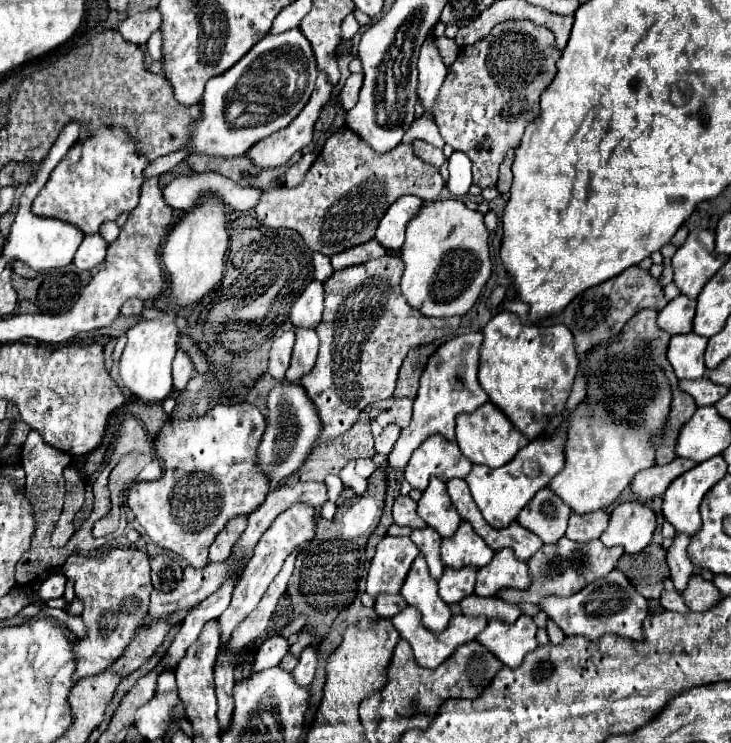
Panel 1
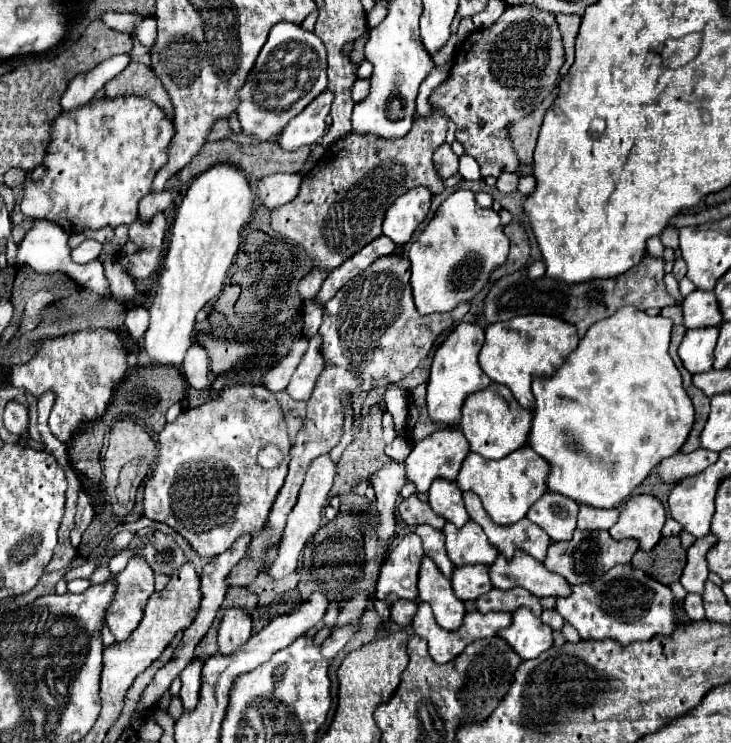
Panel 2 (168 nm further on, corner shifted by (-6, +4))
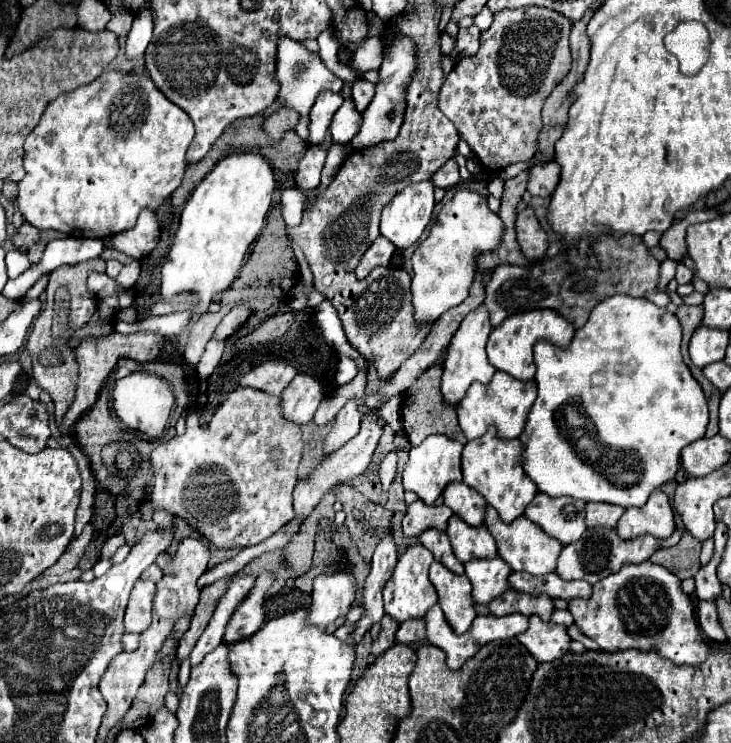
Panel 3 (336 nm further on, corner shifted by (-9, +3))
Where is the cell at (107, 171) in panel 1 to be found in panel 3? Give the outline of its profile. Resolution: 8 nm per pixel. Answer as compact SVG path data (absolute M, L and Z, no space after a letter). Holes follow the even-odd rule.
M103 71L103 75L99 75L99 79L95 79L89 85L77 87L71 93L59 95L59 99L55 99L43 113L39 125L29 133L27 141L25 141L25 171L27 175L23 177L23 181L19 183L19 195L17 195L17 207L23 213L25 221L31 223L37 229L55 229L61 231L69 237L89 237L89 239L99 239L99 237L109 237L121 231L127 231L131 227L135 227L137 215L141 209L149 207L149 209L157 209L165 197L169 197L181 183L183 179L183 171L185 171L185 151L191 143L195 135L193 123L189 119L189 115L185 115L183 109L179 109L175 103L171 103L157 87L155 83L151 83L151 77L147 73L143 75L133 75L133 73L121 73L121 71Z

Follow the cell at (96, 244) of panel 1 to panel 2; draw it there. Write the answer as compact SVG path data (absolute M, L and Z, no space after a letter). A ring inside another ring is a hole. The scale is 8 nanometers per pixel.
M86 238L78 248L72 250L72 260L78 262L78 264L86 264L90 260L96 260L98 254L100 254L100 250L102 250L102 244L100 242Z

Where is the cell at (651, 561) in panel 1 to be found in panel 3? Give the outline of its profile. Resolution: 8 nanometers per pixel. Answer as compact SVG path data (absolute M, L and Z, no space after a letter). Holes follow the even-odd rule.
M687 531L681 535L681 541L673 547L659 547L649 561L663 565L669 569L673 575L677 575L681 581L689 579L699 571L699 551L701 551L701 541L691 537Z

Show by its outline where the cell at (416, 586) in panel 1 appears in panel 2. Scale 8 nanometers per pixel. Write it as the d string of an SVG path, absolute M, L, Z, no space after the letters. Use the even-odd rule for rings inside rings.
M424 556L420 566L418 590L420 590L420 600L432 606L436 622L444 630L460 628L462 618L466 614L464 602L460 602L460 598L454 596L452 582L444 578L444 574L440 574L438 566L428 556Z

